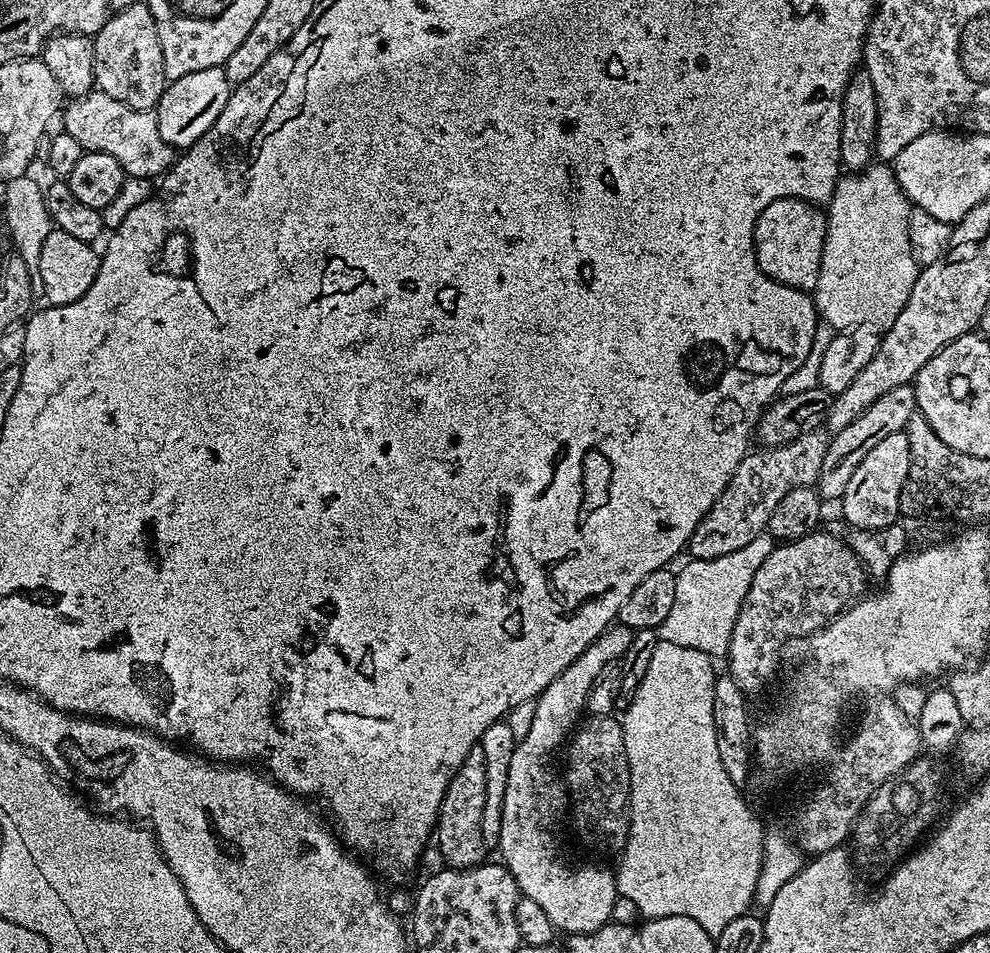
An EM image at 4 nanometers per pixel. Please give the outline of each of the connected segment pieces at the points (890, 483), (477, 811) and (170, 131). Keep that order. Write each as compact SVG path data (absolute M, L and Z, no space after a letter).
M907 431L890 434L858 462L858 470L850 477L842 497L844 520L853 529L876 531L888 527L901 519L900 499L902 486L910 474L910 438Z
M477 746L466 754L462 766L450 778L442 798L440 813L434 829L434 844L449 868L474 868L485 863L486 849L482 838L482 810L486 810L486 757Z
M223 67L210 70L194 70L194 74L182 74L182 78L171 81L165 87L162 98L154 109L158 122L158 134L173 150L191 148L222 114L234 85L226 78Z

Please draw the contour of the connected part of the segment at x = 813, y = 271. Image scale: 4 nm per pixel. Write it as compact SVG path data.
M776 199L762 210L755 222L753 244L756 264L764 274L779 284L800 291L813 291L821 268L827 217L806 200Z

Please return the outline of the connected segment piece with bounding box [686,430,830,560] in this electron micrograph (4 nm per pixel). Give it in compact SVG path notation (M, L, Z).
M824 430L803 432L794 442L781 444L778 448L749 451L730 478L726 490L722 490L714 506L710 506L694 530L686 549L687 555L694 560L721 558L767 533L770 514L774 514L778 502L782 502L790 490L815 485L818 474L822 474L829 439L829 433Z

